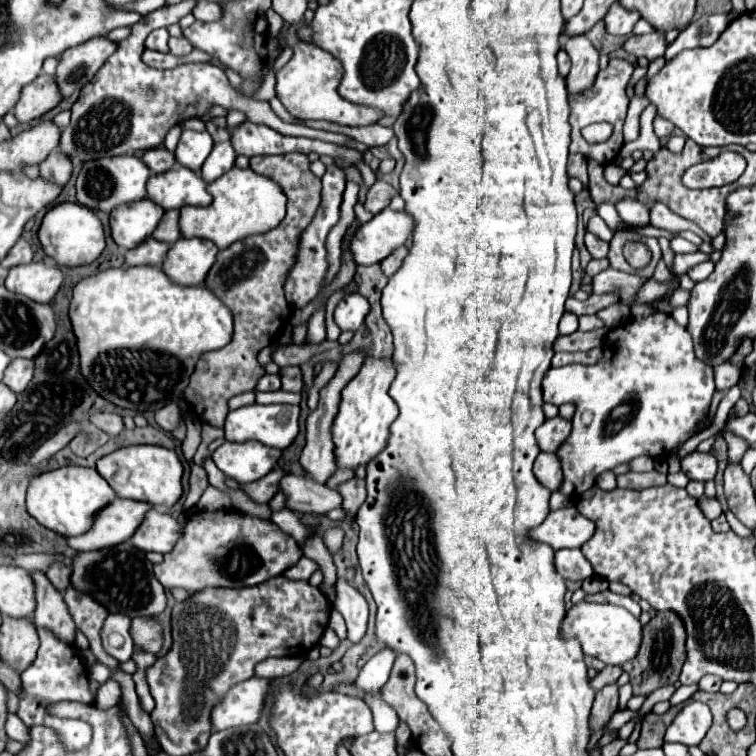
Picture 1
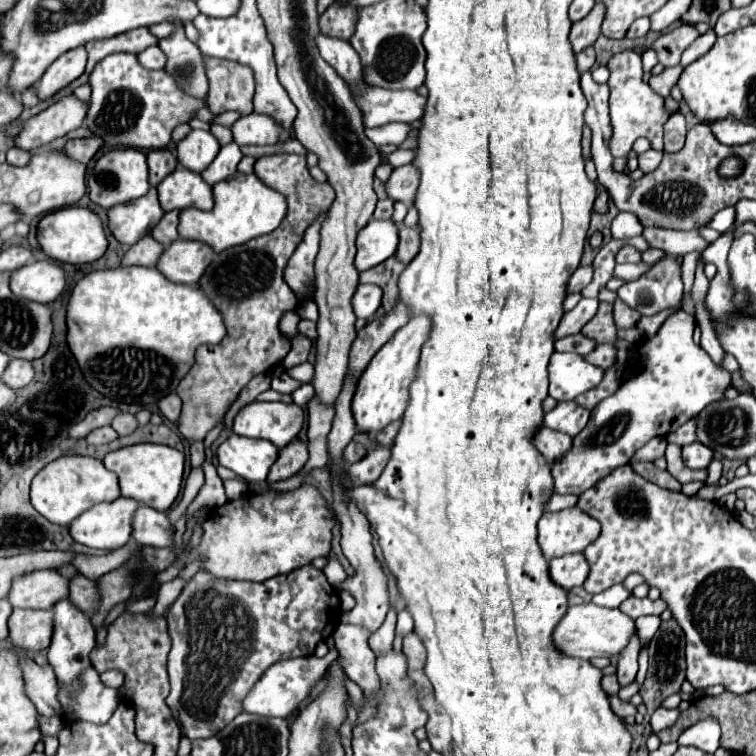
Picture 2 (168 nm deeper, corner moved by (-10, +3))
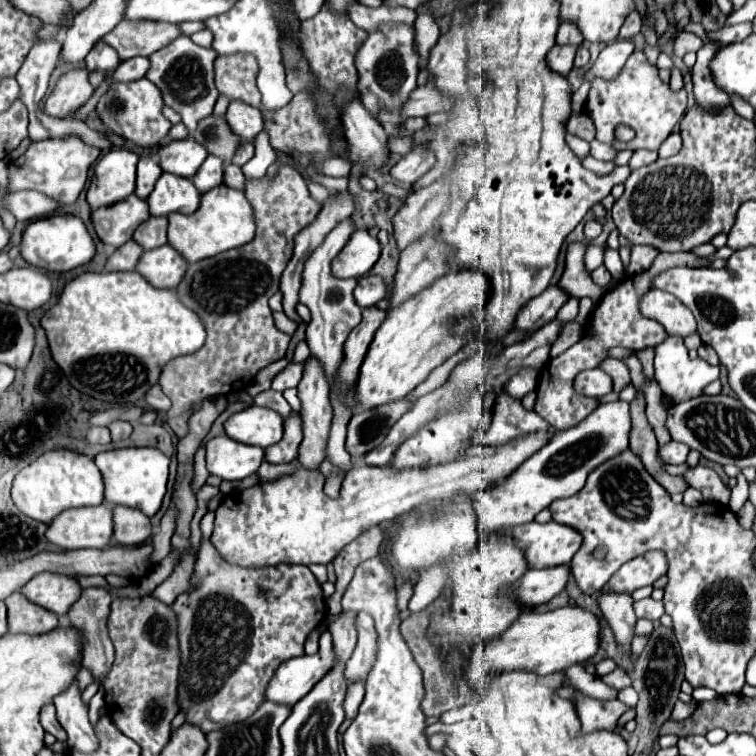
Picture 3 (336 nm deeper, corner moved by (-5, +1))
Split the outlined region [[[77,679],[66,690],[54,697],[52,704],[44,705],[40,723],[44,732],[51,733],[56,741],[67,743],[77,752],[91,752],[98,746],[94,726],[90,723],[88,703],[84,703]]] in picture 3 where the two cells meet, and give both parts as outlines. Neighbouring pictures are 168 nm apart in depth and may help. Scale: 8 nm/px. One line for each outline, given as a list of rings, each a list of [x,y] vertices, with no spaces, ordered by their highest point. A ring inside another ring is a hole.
[[[77,679],[66,690],[54,697],[52,704],[56,707],[56,717],[68,735],[68,747],[77,752],[91,752],[98,746],[94,726],[90,723],[88,703],[84,703],[79,691]]]
[[[53,704],[44,705],[40,712],[40,723],[44,732],[51,733],[56,741],[68,741],[68,735],[59,724],[56,717],[56,707]]]

